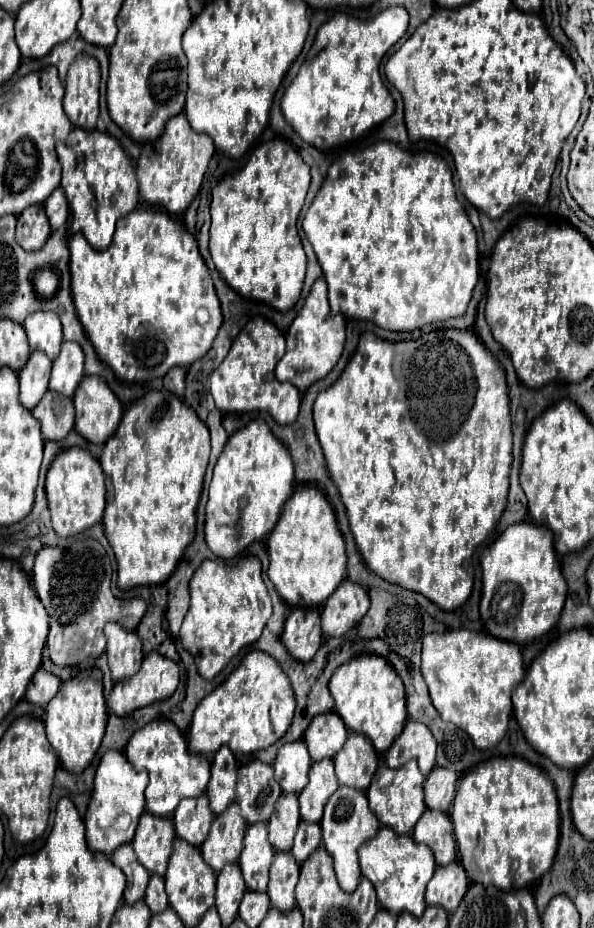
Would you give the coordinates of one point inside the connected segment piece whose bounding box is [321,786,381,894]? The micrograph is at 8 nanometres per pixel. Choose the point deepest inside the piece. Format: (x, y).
(347, 823)

